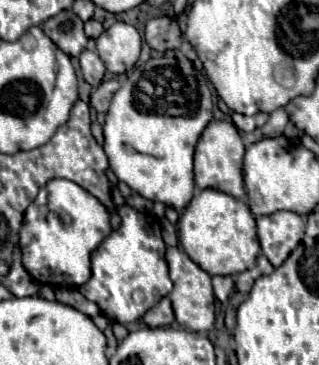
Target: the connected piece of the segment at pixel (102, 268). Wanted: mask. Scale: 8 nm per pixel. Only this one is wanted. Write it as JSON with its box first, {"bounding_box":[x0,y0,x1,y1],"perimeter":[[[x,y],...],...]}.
{"bounding_box":[78,206,172,324],"perimeter":[[[120,206],[118,208],[120,216],[120,228],[112,230],[112,234],[92,252],[92,278],[80,286],[78,290],[92,302],[100,306],[100,310],[110,318],[112,322],[128,324],[140,320],[160,298],[164,298],[172,290],[172,280],[168,278],[168,264],[164,260],[166,244],[160,234],[160,226],[156,222],[150,222],[148,214],[142,214],[130,206]]]}

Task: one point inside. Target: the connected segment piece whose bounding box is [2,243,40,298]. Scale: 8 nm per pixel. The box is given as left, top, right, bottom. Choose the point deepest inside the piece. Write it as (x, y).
(18, 281)

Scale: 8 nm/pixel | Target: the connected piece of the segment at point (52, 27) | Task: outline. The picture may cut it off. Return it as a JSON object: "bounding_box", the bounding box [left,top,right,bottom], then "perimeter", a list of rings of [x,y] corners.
{"bounding_box":[42,10,88,56],"perimeter":[[[64,10],[46,20],[42,24],[42,30],[68,56],[78,56],[86,48],[88,38],[82,30],[82,20],[72,10]]]}

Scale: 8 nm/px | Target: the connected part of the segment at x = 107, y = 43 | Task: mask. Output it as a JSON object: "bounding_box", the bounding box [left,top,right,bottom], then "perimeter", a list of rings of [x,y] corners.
{"bounding_box":[96,22,142,74],"perimeter":[[[116,22],[96,38],[96,52],[110,74],[124,74],[130,70],[140,56],[140,48],[142,38],[138,30],[124,22]]]}

